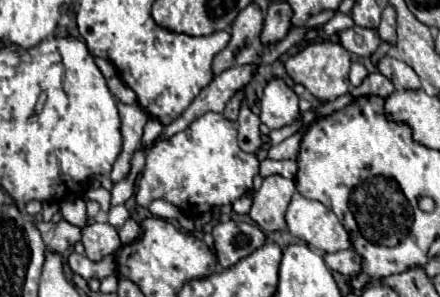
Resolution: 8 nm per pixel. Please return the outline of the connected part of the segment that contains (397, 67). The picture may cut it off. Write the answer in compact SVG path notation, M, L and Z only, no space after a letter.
M386 56L378 64L378 72L384 74L386 78L390 78L392 84L396 86L396 90L420 90L422 88L416 72L408 64L404 64L402 60Z

